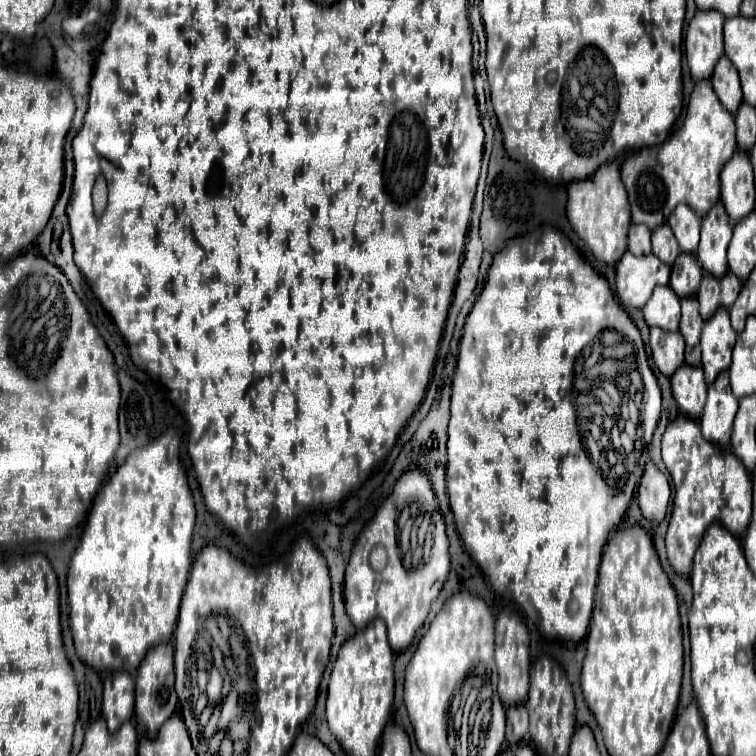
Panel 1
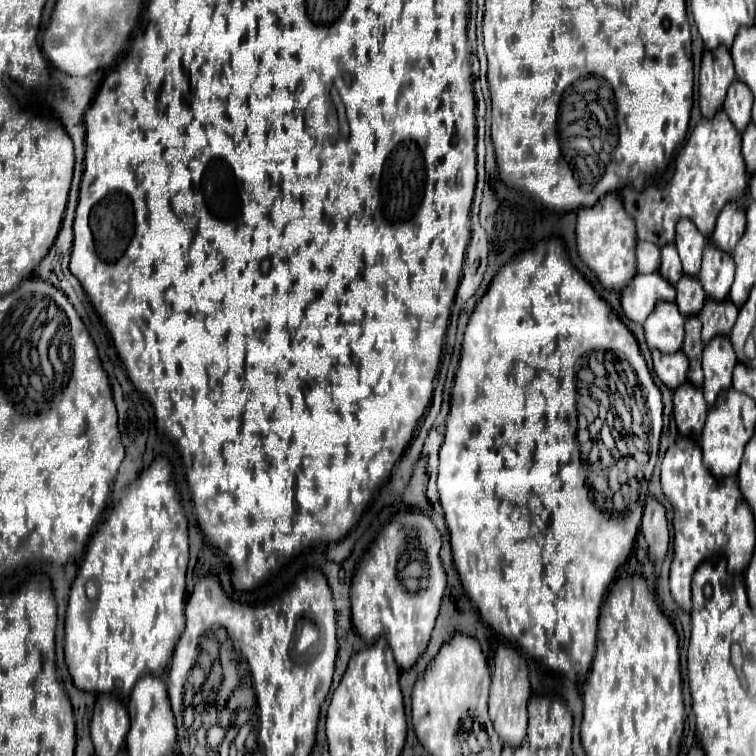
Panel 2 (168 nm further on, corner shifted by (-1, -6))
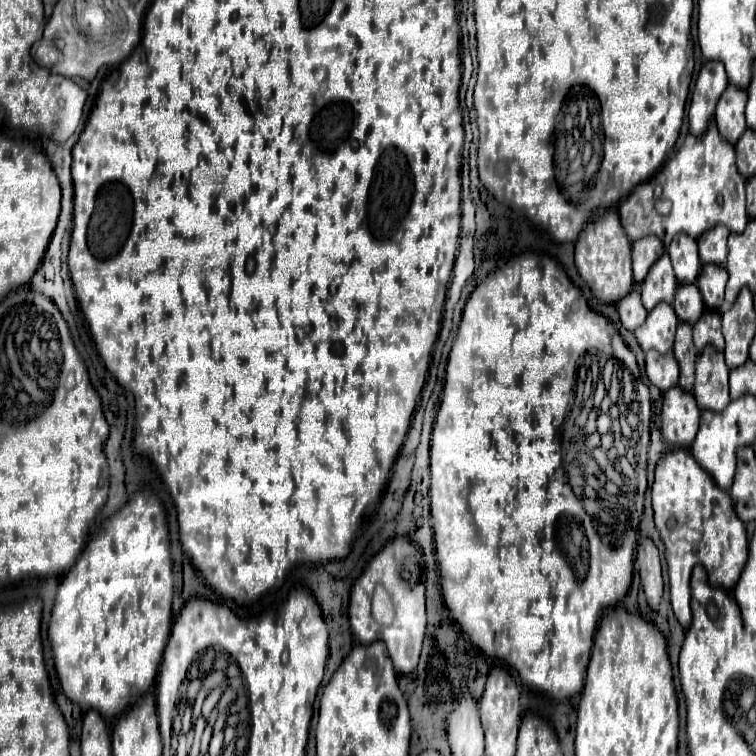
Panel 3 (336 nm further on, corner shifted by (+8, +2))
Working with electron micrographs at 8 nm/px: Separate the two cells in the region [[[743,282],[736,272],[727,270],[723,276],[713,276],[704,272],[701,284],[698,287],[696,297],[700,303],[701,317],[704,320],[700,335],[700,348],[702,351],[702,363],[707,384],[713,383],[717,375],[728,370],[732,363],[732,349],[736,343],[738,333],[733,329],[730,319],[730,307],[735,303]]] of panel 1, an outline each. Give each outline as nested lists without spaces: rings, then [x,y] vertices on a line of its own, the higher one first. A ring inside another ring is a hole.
[[[727,270],[723,276],[713,276],[711,273],[704,272],[696,294],[702,319],[704,321],[710,319],[719,307],[730,310],[742,286],[740,276],[731,270]]]
[[[719,307],[714,315],[704,321],[700,335],[702,363],[707,384],[713,383],[717,375],[728,370],[732,363],[732,349],[738,333],[733,329],[730,310]]]

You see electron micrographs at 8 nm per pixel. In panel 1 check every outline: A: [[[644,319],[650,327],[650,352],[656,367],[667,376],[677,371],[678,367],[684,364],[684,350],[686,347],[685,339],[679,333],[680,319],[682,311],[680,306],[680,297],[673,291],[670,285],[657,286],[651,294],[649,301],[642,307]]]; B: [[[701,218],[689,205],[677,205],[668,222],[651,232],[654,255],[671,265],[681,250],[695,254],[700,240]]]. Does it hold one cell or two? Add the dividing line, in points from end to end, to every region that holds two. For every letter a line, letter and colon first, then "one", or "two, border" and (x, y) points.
A: two, border (650, 327), (659, 326), (663, 330), (678, 330)
B: two, border (668, 221), (670, 229), (682, 249)

